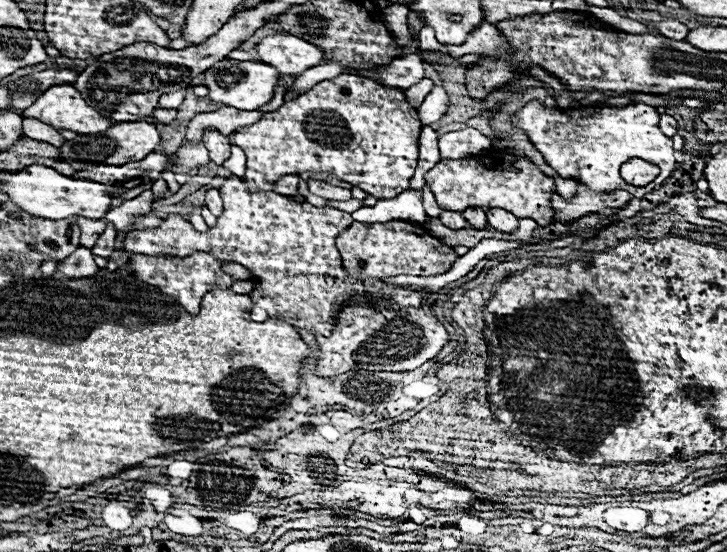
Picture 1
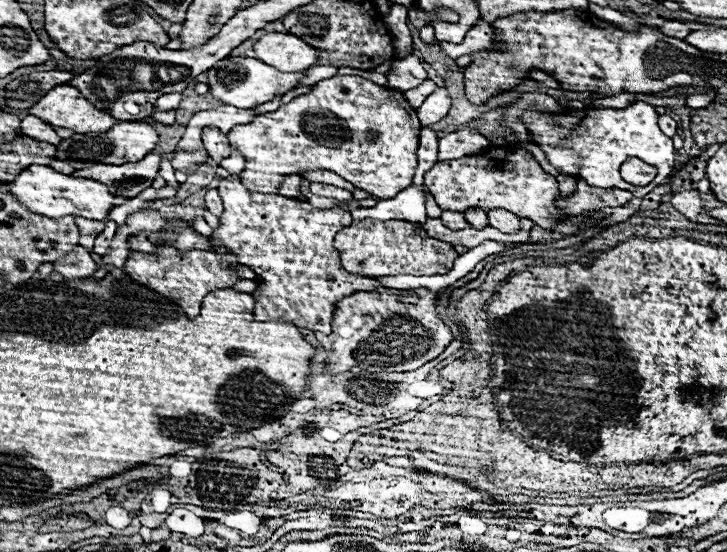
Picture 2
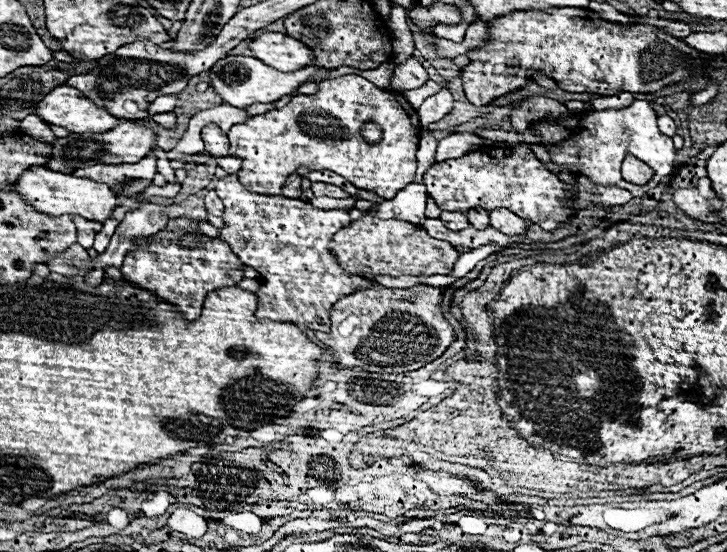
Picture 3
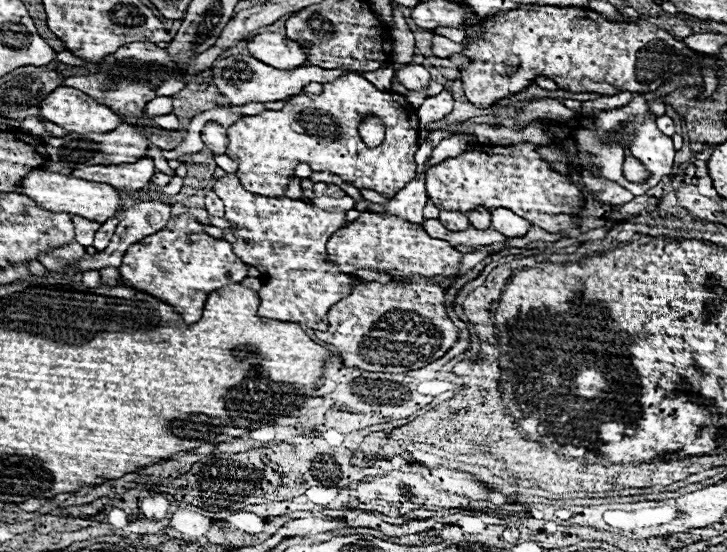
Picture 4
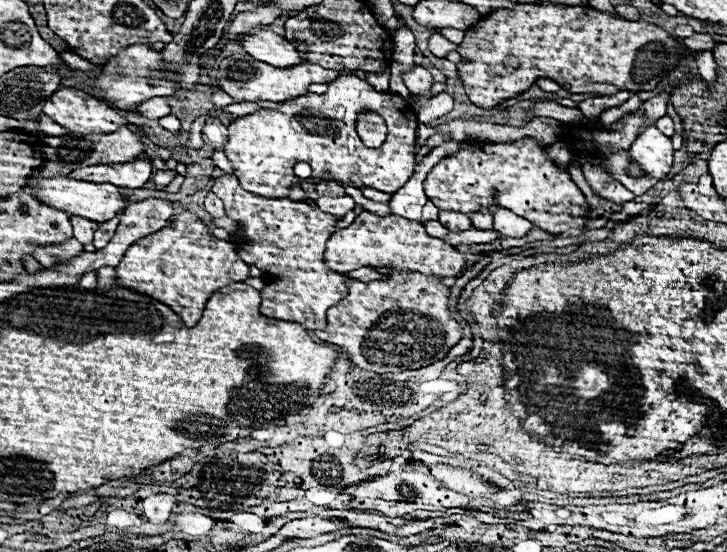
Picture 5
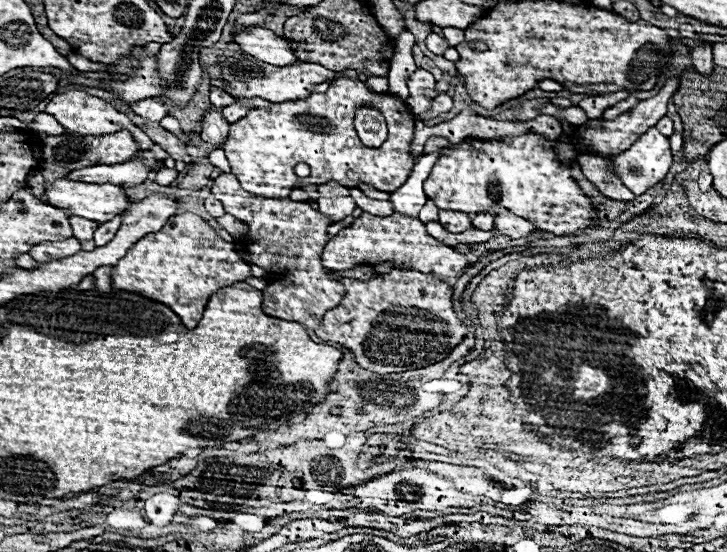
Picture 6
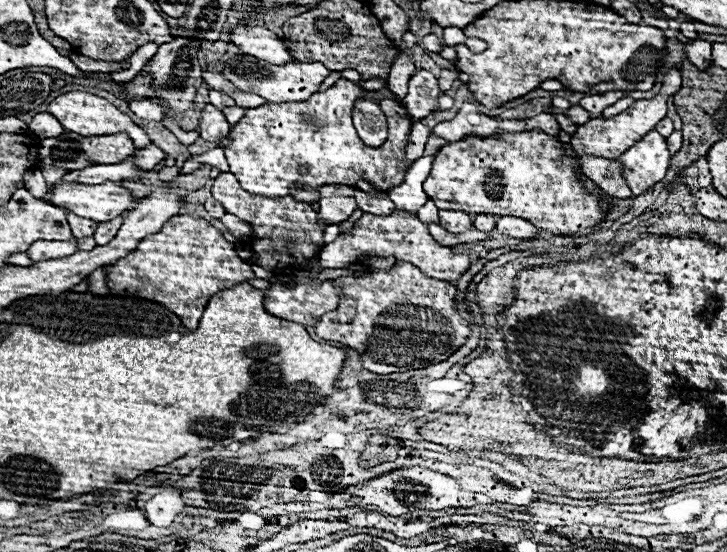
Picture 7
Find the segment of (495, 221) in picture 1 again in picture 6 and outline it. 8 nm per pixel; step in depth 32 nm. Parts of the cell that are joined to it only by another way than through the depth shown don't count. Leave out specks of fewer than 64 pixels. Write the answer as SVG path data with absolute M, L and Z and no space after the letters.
M508 212L496 216L494 228L500 234L506 234L510 238L528 238L528 236L532 236L532 232L536 232L536 228L528 220L514 216L514 214L508 214Z

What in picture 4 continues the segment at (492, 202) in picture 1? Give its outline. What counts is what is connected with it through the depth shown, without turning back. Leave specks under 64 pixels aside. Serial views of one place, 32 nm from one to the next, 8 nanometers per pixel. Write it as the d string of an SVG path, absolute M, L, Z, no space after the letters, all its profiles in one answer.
M532 142L470 146L460 156L446 158L426 172L426 194L440 210L458 210L466 214L480 208L508 208L552 234L578 228L580 212L584 210L584 198L576 184L552 170L550 162L538 154L538 146Z

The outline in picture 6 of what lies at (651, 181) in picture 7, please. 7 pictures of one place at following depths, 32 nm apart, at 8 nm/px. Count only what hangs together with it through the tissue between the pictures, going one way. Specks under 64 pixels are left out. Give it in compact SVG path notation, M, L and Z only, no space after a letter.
M656 128L642 134L640 140L624 154L612 158L616 174L636 194L644 194L654 184L662 182L672 164L670 142Z

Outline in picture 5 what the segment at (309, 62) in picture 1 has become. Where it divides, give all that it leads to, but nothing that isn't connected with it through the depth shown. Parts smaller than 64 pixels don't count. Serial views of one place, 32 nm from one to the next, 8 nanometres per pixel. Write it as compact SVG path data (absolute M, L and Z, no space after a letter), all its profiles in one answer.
M258 28L254 34L242 34L238 42L252 58L262 60L276 68L288 68L288 66L296 66L302 62L292 42L264 28Z

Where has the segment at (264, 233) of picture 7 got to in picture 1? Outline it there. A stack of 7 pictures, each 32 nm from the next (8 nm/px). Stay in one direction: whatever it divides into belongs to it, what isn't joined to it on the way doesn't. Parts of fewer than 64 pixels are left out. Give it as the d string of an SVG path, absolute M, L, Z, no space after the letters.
M230 176L226 178L226 182L220 186L220 196L224 196L224 212L218 216L218 224L214 228L210 228L208 232L196 232L192 228L192 224L180 216L168 216L164 218L164 222L156 228L156 230L142 230L142 232L132 232L126 236L124 240L124 248L130 254L152 254L152 256L160 256L160 254L178 254L180 258L196 252L196 250L204 250L204 252L212 252L218 258L228 258L232 262L238 262L242 266L246 266L252 274L254 274L254 290L250 294L252 298L252 320L256 322L264 322L268 318L280 318L284 322L290 322L296 328L304 328L310 332L318 332L318 334L332 334L332 326L334 320L338 316L340 304L350 298L352 294L372 294L376 298L380 296L388 296L394 300L394 304L398 306L420 306L422 300L422 292L416 290L412 292L412 288L396 288L396 286L388 286L382 280L376 278L364 278L362 274L348 274L342 268L340 262L340 254L334 246L336 236L340 234L340 230L348 228L352 224L352 216L348 212L336 210L336 208L306 208L310 206L308 202L294 202L286 196L280 196L276 192L250 192L244 182L238 176Z

